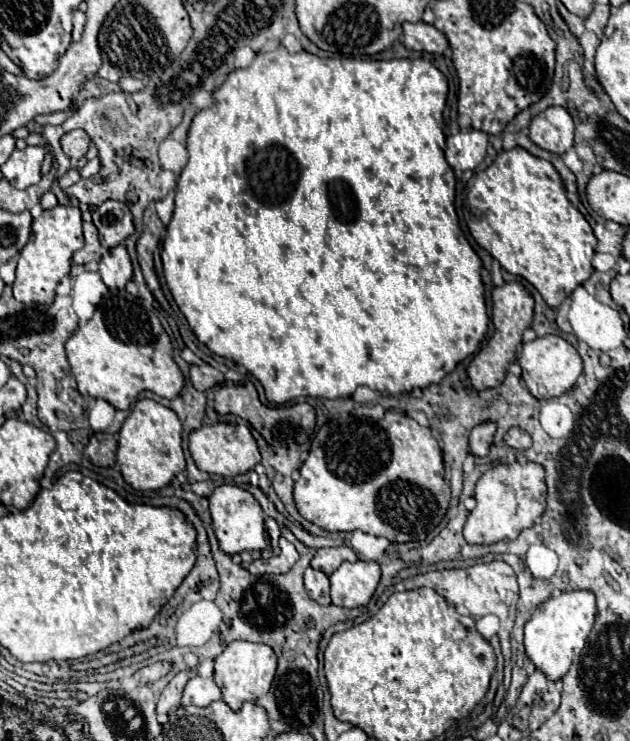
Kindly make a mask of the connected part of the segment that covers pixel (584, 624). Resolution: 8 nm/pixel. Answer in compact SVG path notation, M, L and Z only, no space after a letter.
M572 591L572 593L558 593L552 595L548 601L544 601L530 621L524 627L524 647L526 655L534 663L538 671L542 671L550 681L562 679L574 657L580 655L586 637L594 625L594 613L596 613L596 599L590 591Z

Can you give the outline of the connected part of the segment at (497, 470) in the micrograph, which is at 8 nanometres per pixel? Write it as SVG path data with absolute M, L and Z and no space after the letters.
M510 463L488 469L476 483L476 507L470 511L464 525L464 539L470 545L492 545L512 541L520 531L532 527L546 509L544 467L538 463Z

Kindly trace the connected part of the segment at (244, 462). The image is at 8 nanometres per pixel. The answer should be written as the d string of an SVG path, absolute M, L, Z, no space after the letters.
M216 423L216 425L204 425L190 433L188 441L190 455L200 471L216 473L216 475L240 475L246 471L252 471L256 463L260 463L260 451L256 445L256 439L252 437L250 429L244 423Z

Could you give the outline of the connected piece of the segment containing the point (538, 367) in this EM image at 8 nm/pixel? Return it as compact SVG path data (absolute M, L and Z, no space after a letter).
M546 335L524 343L518 353L518 363L522 365L522 379L536 399L552 399L564 395L582 375L582 357L568 341L558 335Z

